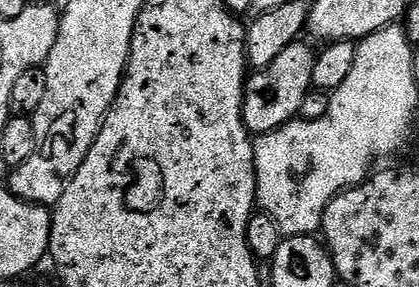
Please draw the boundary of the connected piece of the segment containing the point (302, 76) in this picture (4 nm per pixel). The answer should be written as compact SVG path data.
M298 41L287 45L287 49L283 49L283 53L279 53L271 65L267 65L267 69L248 76L241 116L250 136L278 131L289 120L300 116L303 101L313 87L311 69L315 69L316 60L314 48L309 48L305 41Z

